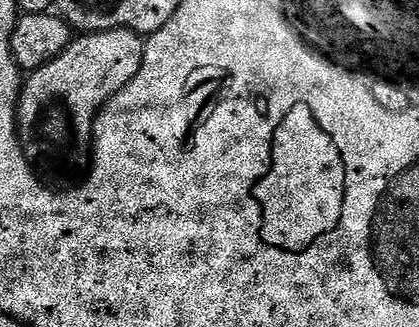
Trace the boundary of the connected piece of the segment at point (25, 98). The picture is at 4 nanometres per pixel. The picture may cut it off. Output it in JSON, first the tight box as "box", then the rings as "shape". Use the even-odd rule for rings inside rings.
{"box":[16,29,144,165],"shape":[[[130,29],[80,35],[62,54],[27,74],[16,107],[20,144],[29,158],[80,165],[89,160],[92,126],[104,104],[138,75],[144,62],[144,41]]]}

